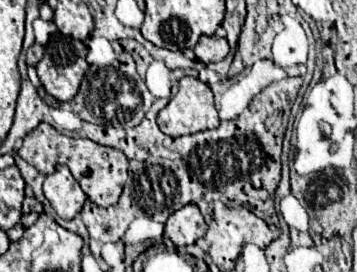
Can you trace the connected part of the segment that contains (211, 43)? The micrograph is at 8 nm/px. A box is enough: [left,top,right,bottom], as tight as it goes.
[194,36,228,64]

